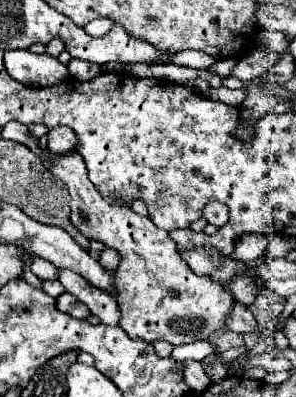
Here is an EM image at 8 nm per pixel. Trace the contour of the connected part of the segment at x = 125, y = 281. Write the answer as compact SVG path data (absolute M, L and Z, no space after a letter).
M39 138L39 148L49 152L49 172L55 174L57 178L61 178L71 194L71 222L89 238L101 240L105 246L115 248L121 254L121 264L115 270L117 276L117 292L119 292L119 310L121 310L121 328L131 336L131 338L139 338L145 340L149 344L157 342L157 340L165 340L173 346L177 344L187 344L187 342L195 342L195 340L211 340L211 334L225 330L225 322L229 320L229 312L235 306L235 298L231 296L231 292L223 290L219 284L197 276L187 262L181 260L175 242L171 240L169 232L155 226L151 222L149 216L139 216L135 214L129 206L123 204L115 204L105 200L99 190L91 184L91 180L87 178L87 166L83 162L83 156L77 154L75 150L71 154L55 154L51 150L47 150L47 140Z

